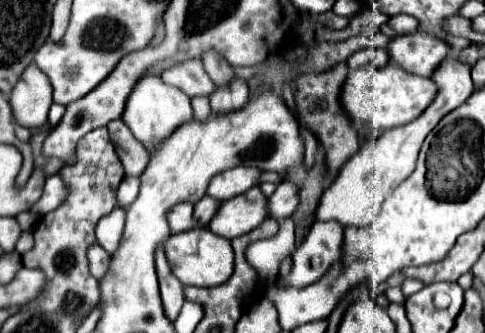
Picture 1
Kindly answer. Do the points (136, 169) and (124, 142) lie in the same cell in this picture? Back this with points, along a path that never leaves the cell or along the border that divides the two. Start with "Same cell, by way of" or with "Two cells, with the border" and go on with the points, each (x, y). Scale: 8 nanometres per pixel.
Same cell, by way of (135, 154)

